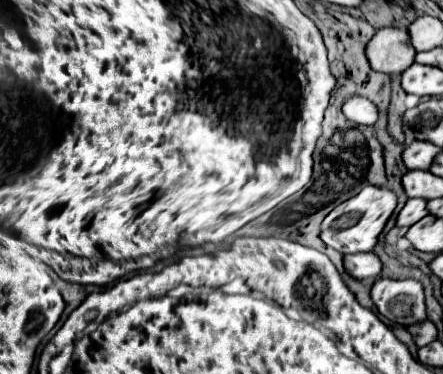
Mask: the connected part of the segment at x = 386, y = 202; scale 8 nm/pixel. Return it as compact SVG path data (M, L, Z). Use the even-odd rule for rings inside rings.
M366 186L362 192L352 196L350 200L336 206L322 222L322 234L320 238L334 250L342 254L354 254L354 252L372 252L378 244L378 236L384 230L388 218L392 216L396 208L396 194L388 188L380 186Z

